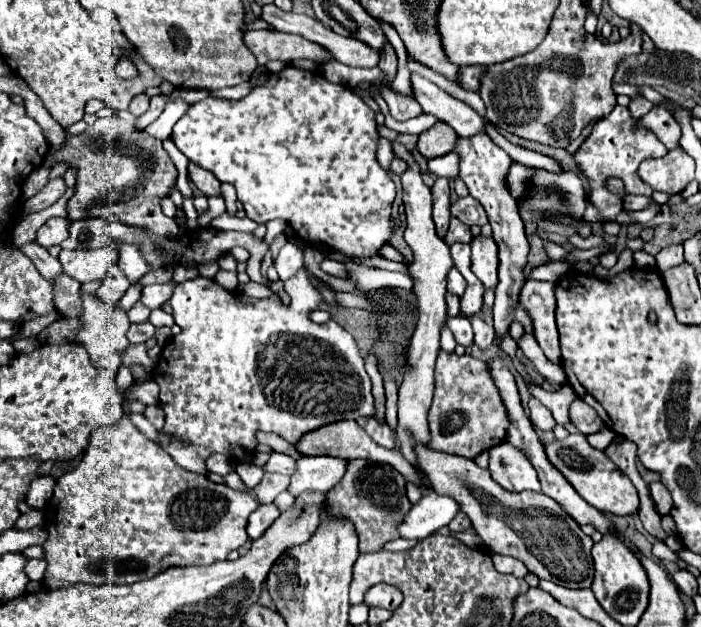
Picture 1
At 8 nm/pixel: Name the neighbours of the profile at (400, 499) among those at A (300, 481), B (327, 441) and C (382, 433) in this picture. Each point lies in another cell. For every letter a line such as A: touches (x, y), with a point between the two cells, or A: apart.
A: touches (341, 479)
B: touches (366, 460)
C: apart

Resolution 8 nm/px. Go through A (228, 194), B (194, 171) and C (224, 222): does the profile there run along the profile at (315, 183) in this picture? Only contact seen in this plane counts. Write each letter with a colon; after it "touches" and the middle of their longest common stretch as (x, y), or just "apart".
A: touches (232, 185)
B: touches (206, 169)
C: touches (252, 219)

